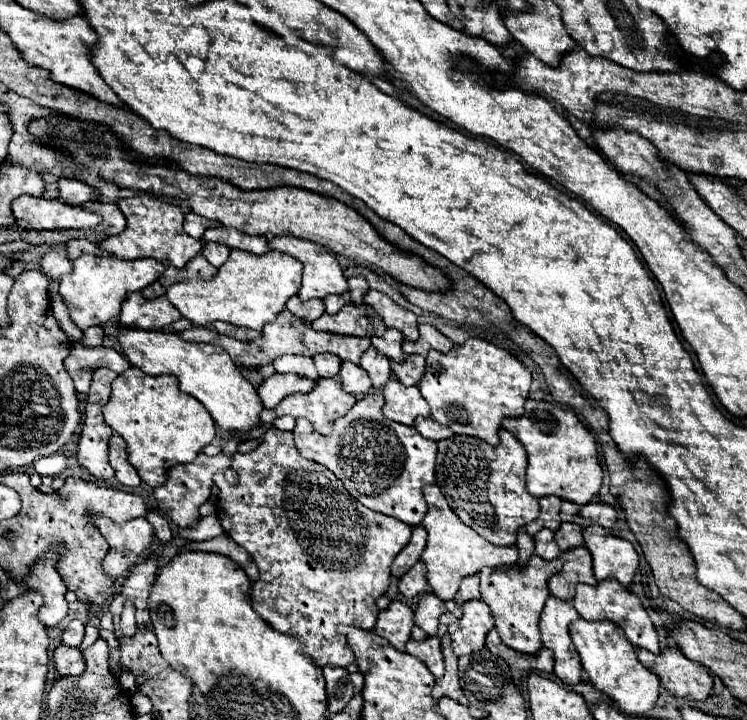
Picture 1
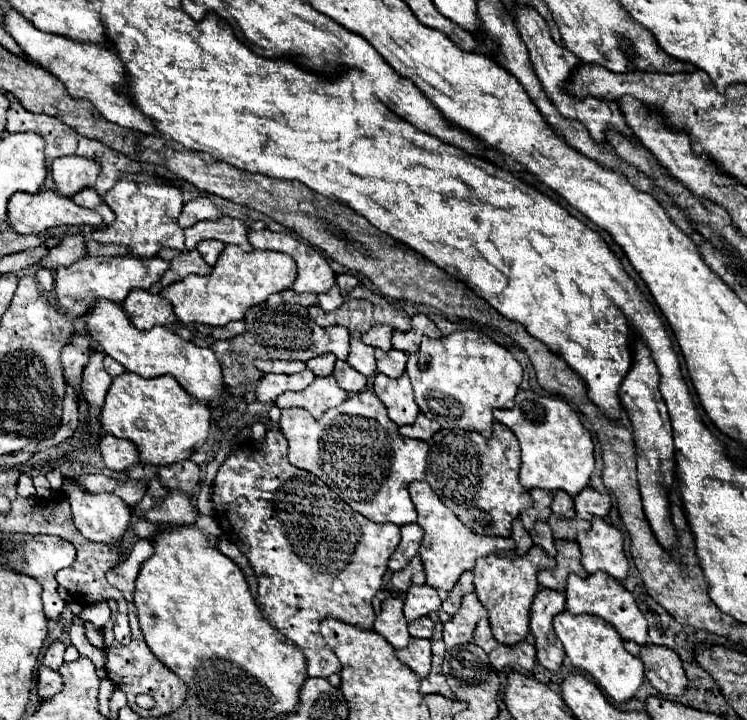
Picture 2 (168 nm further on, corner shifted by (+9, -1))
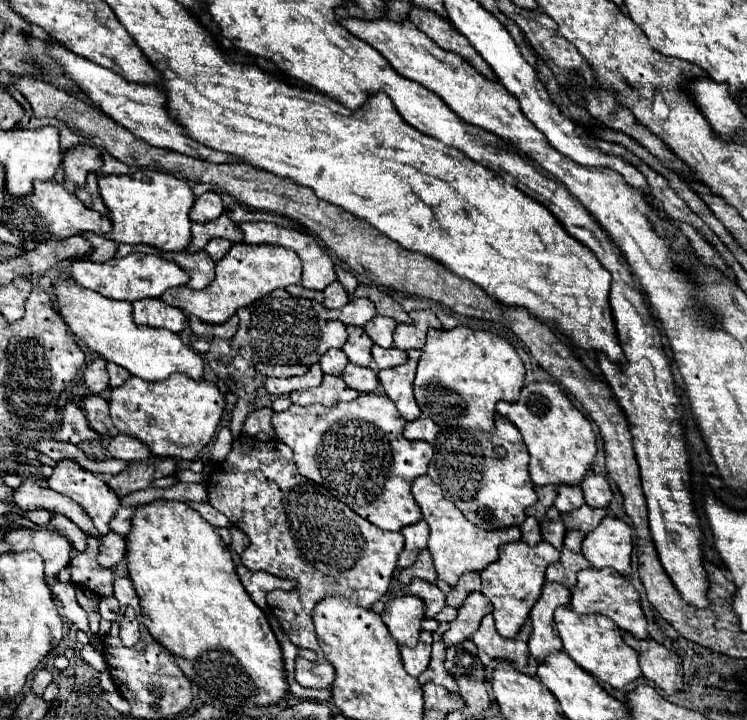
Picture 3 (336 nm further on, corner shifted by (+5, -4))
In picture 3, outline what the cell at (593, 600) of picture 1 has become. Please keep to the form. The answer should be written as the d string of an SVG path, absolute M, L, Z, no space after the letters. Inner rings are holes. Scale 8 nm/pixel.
M584 569L578 573L578 583L572 591L572 601L570 601L572 611L584 615L584 613L596 613L596 615L606 615L612 619L622 631L630 631L634 637L644 639L648 637L646 633L646 617L640 607L640 595L632 587L632 583L622 577L614 569Z

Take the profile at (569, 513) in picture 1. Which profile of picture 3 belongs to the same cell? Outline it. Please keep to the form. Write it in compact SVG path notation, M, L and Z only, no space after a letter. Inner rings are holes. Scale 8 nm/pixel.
M568 485L558 487L558 497L554 501L554 507L560 513L568 513L568 511L582 507L582 505L584 505L584 495L582 495L580 487L568 487Z

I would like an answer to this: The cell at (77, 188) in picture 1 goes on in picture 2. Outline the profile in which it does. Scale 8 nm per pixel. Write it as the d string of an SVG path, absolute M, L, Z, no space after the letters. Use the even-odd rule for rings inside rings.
M64 156L64 158L56 158L50 170L56 184L56 192L72 198L82 188L92 188L96 184L100 166L86 158Z

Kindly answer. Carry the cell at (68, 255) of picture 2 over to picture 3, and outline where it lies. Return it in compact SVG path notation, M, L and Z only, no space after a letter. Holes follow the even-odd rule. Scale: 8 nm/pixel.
M86 233L84 237L86 237L86 239L92 243L92 247L94 247L94 251L88 255L88 259L100 263L100 261L108 261L108 259L112 259L112 257L116 255L118 245L116 245L114 241L110 241L110 239L102 237L102 235L92 235L92 233Z

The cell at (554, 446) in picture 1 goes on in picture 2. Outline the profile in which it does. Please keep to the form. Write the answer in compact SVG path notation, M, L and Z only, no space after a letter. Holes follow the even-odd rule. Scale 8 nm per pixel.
M520 390L516 394L516 404L510 410L496 410L494 420L508 426L522 448L520 484L526 490L564 490L570 496L578 496L590 484L590 474L594 470L594 444L590 432L582 426L578 414L562 398L546 398L534 392Z

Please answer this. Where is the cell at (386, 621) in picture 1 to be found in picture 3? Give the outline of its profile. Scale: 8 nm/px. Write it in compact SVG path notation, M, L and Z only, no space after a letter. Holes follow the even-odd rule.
M414 595L396 597L386 603L382 613L382 621L390 629L392 637L400 645L416 647L420 635L420 621L424 619L424 603Z

